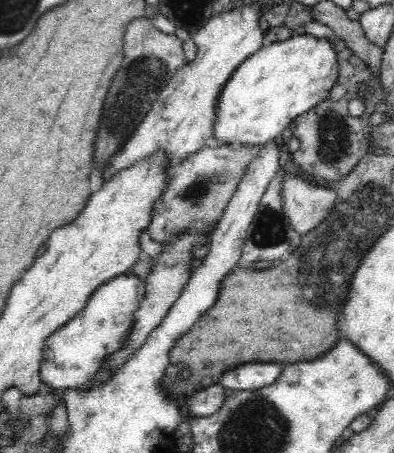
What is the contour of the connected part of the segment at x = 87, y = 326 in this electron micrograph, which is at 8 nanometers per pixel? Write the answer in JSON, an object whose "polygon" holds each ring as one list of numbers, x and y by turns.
{"polygon":[[124,273,117,277,112,277,106,283,102,283,98,289,90,296,90,301,84,305,77,317,61,325,52,335,47,337,43,349,42,361,40,364,40,380,54,389,76,390,88,384,102,369,106,359,122,349,126,345,126,337,132,331,135,314,144,300,145,284,141,279,132,274]]}

